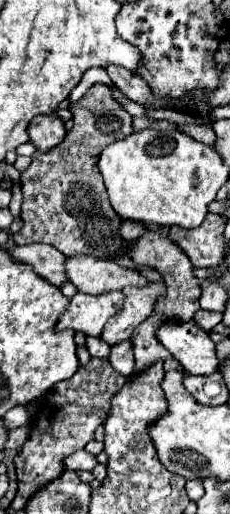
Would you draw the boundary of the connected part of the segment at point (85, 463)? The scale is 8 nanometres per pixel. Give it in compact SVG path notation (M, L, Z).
M83 449L73 453L69 459L65 459L65 467L69 471L93 471L95 465L97 465L95 455L91 455L91 453L83 451Z

